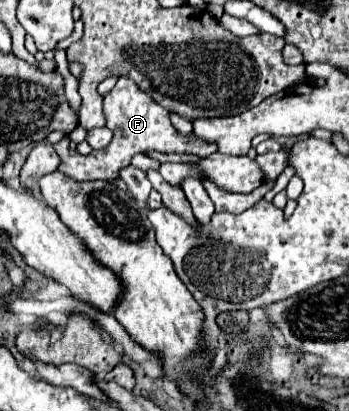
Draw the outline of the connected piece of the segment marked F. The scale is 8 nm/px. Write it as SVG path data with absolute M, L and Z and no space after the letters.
M118 78L112 92L104 96L104 116L106 126L114 132L112 142L102 150L92 150L88 156L80 156L76 150L69 148L69 137L54 145L60 156L58 170L68 178L78 182L86 180L114 180L124 166L130 165L130 158L134 154L144 154L146 150L156 150L164 154L194 154L194 156L210 156L218 148L212 142L204 142L198 136L182 136L170 122L168 110L164 110L158 102L154 102L146 92L142 92L130 78Z

